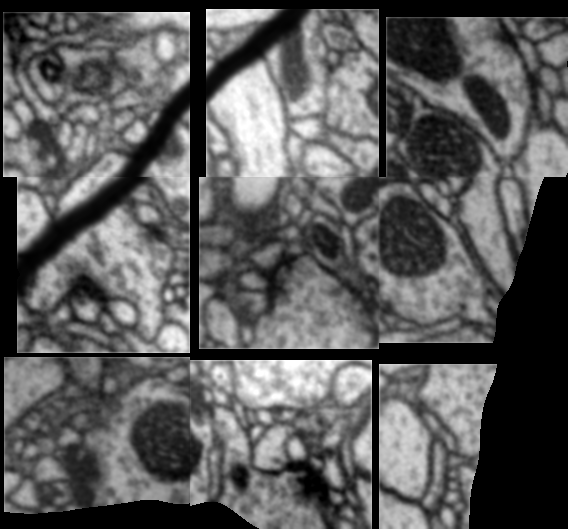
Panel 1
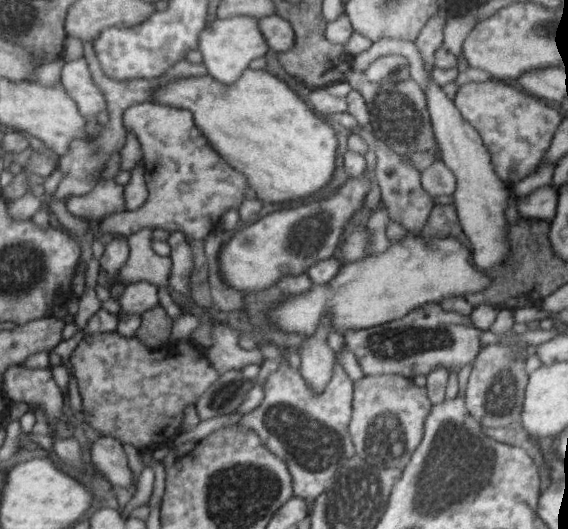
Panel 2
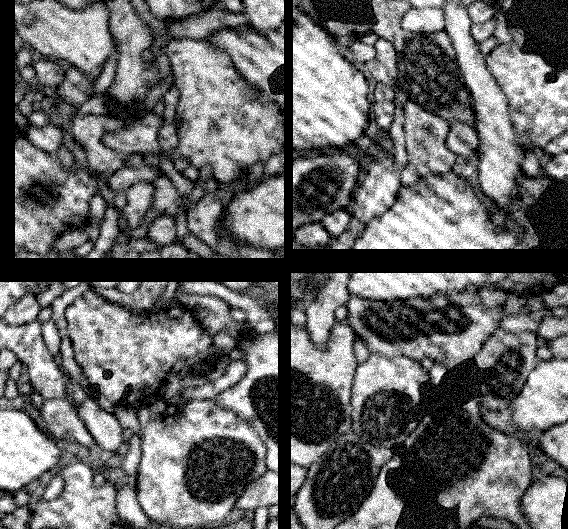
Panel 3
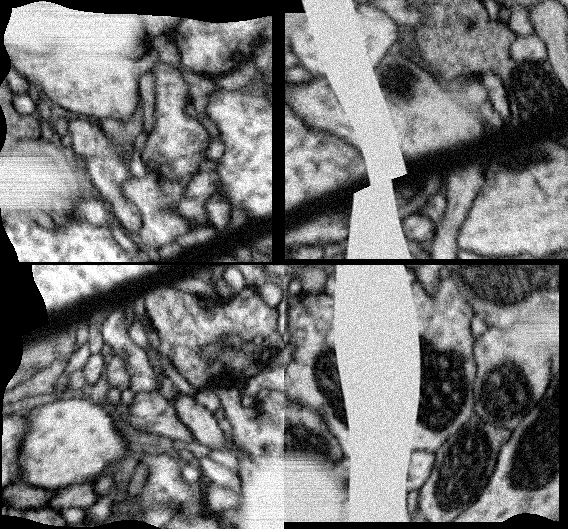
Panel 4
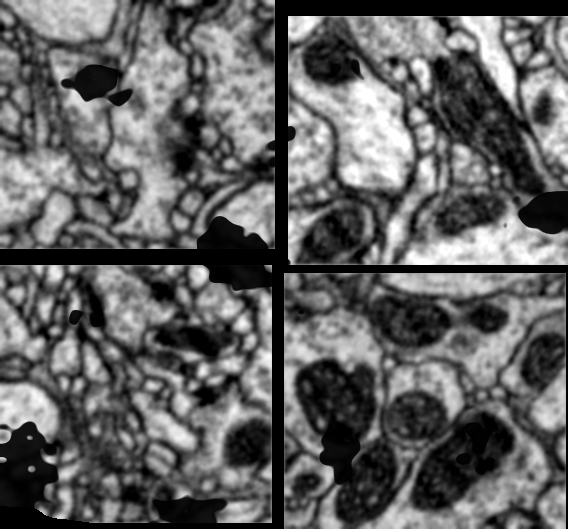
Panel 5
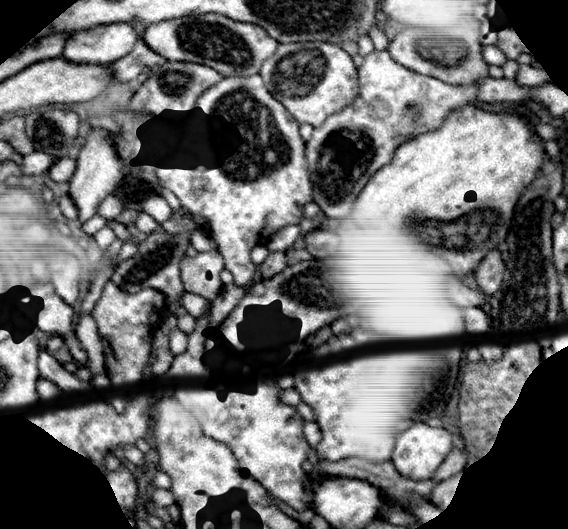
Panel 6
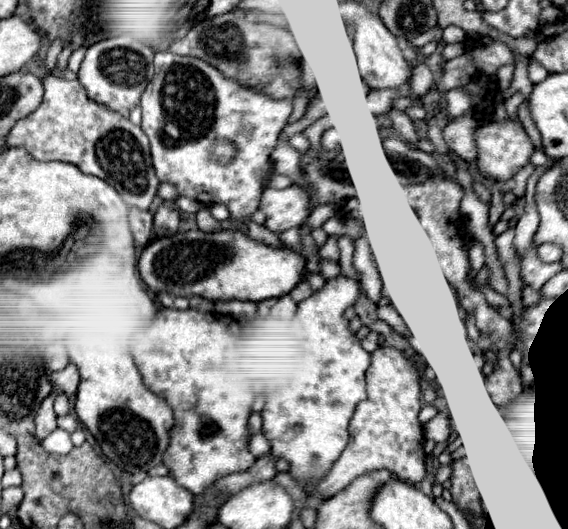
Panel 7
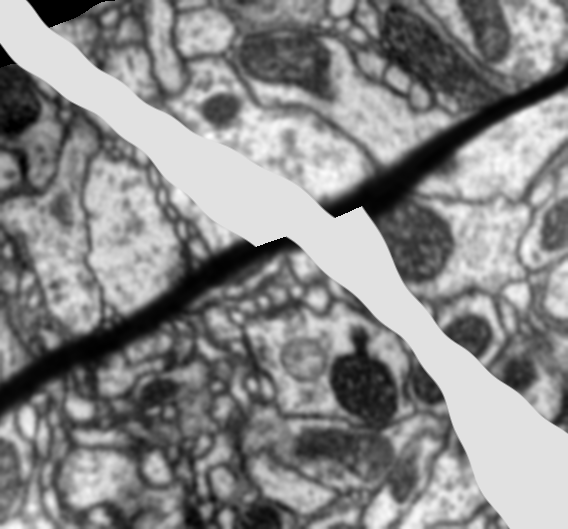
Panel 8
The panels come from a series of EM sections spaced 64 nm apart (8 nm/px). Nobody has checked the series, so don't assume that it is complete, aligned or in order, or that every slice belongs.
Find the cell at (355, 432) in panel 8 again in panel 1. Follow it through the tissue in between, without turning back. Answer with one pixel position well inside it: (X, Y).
(443, 205)

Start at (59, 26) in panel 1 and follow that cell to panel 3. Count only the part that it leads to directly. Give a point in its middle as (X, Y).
(480, 33)

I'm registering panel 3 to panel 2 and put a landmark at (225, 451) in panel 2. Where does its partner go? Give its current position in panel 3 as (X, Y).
(209, 420)

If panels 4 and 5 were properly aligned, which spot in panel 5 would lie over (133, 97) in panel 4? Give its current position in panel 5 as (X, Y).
(116, 29)

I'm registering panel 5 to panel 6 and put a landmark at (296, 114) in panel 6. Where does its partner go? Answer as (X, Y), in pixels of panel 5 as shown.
(391, 387)

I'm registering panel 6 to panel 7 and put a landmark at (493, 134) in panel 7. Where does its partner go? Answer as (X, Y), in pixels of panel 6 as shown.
(38, 280)

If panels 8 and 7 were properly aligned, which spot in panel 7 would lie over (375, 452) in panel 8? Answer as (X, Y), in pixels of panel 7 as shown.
(207, 43)

